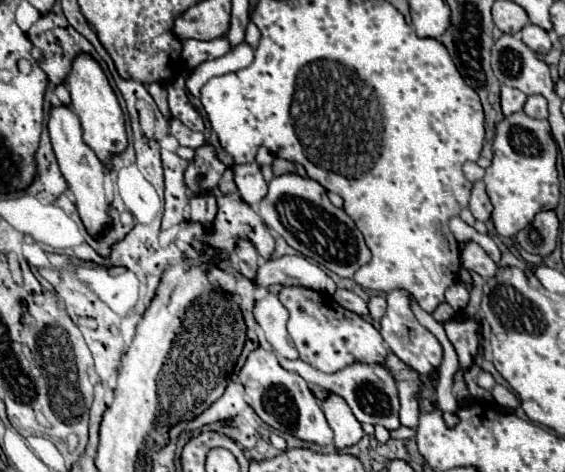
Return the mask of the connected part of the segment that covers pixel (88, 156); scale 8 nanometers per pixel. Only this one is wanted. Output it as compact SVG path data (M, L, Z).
M52 107L50 117L48 117L48 133L50 141L60 165L60 171L64 179L68 181L74 197L76 197L76 207L80 213L80 219L84 221L86 229L90 235L98 235L106 223L110 221L108 217L108 199L104 195L104 163L98 159L98 155L82 141L82 125L78 115L66 107Z

